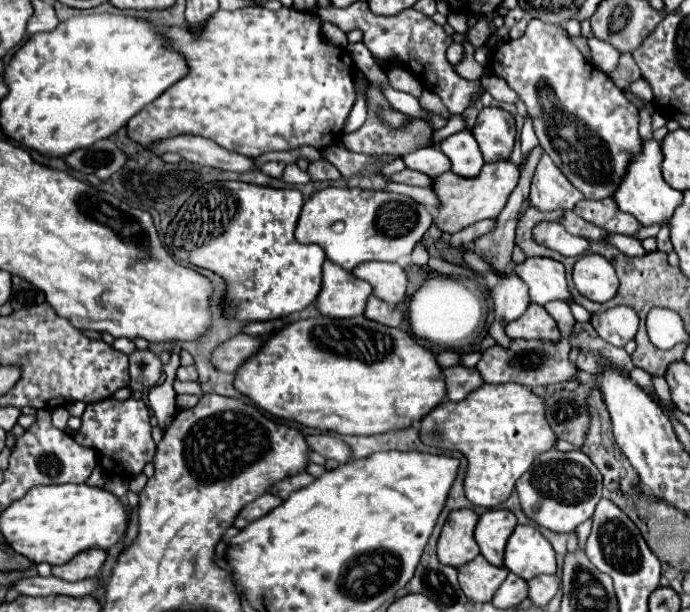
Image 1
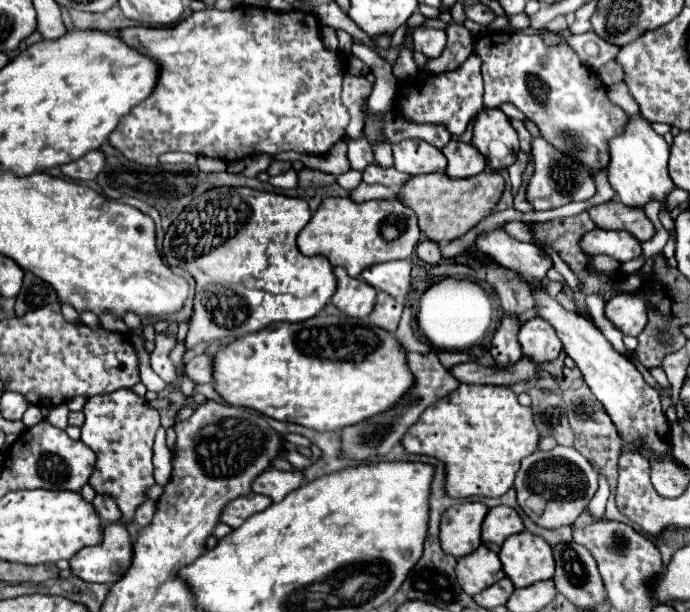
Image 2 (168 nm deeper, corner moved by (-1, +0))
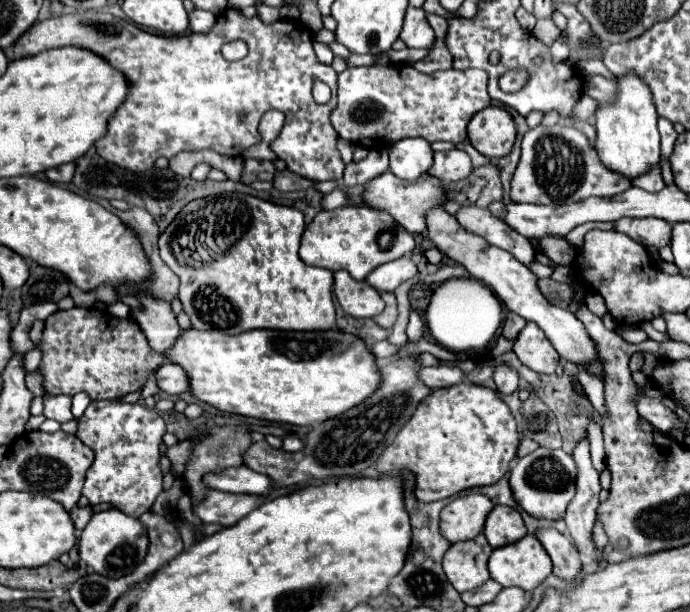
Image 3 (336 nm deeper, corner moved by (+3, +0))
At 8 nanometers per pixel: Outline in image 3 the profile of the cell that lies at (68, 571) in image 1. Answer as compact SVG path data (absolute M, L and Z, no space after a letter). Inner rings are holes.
M116 508L94 514L78 542L80 560L92 572L108 576L108 578L128 576L144 560L144 556L148 554L148 546L150 546L150 540L148 540L146 526L138 518L128 516Z

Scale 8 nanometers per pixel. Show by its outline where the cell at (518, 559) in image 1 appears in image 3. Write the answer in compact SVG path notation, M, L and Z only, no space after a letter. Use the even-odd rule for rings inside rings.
M528 534L518 542L494 548L488 560L488 570L492 580L504 588L516 586L532 592L552 574L552 562L540 540Z

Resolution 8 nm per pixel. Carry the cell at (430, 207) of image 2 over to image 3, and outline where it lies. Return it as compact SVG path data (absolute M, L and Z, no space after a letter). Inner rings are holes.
M384 172L366 184L362 198L368 208L388 212L402 228L406 228L412 234L420 234L426 230L426 222L424 222L426 212L430 208L442 204L442 184L440 184L440 180L436 180L428 174L420 176L414 182L408 182L408 180L396 178L392 172Z

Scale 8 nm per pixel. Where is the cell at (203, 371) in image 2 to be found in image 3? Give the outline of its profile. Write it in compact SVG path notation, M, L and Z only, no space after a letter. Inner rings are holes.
M166 362L158 372L156 372L156 384L162 392L174 396L188 392L188 376L178 364Z

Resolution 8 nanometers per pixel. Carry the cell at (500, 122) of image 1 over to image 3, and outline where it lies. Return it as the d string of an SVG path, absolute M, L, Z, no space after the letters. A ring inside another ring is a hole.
M488 106L468 124L470 144L488 158L502 158L510 154L516 140L516 124L506 108Z

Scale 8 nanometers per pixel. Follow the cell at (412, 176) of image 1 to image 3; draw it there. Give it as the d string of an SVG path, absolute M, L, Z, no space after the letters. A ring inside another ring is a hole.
M370 150L364 160L346 164L344 186L366 184L384 172L388 172L388 150Z

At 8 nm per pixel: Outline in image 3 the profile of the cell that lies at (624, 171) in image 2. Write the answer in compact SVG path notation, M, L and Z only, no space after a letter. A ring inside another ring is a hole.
M600 74L590 76L584 84L584 92L598 102L596 110L596 152L602 164L614 172L634 178L660 160L660 134L656 128L656 106L652 92L644 80L636 74L604 78Z

